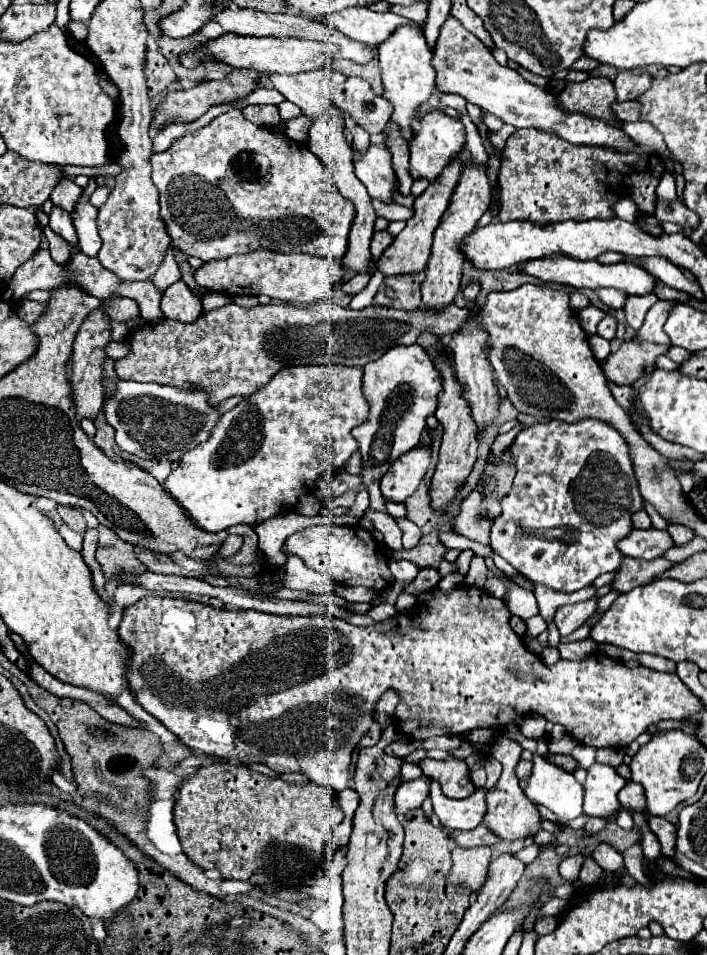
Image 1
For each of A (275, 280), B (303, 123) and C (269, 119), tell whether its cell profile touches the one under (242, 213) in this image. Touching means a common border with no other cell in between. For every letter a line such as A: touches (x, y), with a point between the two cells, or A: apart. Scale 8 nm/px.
A: touches (274, 252)
B: touches (293, 139)
C: touches (254, 122)

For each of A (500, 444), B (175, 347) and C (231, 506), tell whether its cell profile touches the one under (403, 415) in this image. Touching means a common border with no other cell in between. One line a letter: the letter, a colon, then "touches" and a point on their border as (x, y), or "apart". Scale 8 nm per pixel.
A: apart
B: touches (387, 351)
C: touches (368, 411)

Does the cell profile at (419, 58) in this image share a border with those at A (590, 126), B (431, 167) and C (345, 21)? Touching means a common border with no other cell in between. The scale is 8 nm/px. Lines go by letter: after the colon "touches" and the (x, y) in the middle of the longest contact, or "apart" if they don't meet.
A: touches (434, 70)
B: touches (414, 129)
C: touches (395, 31)

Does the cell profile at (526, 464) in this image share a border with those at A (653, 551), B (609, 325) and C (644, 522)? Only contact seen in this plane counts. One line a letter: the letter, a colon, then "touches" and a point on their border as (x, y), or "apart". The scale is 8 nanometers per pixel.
A: touches (622, 540)
B: apart
C: touches (632, 515)

